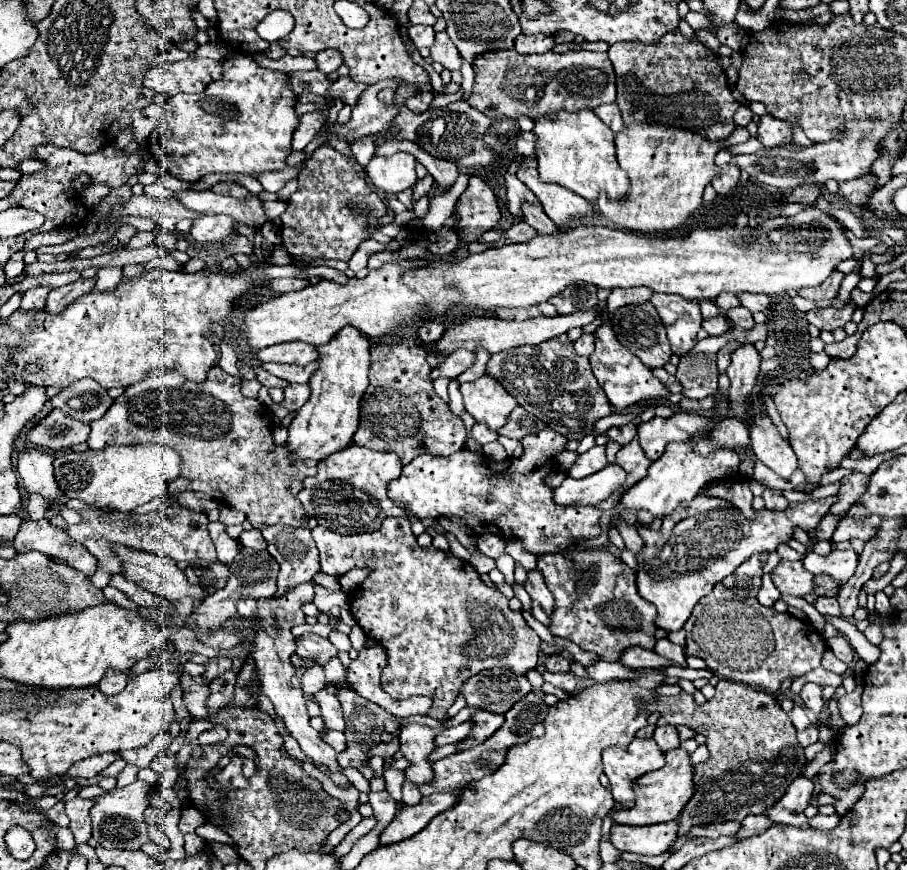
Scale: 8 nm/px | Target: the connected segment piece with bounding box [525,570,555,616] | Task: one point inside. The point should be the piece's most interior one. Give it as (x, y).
(535, 586)

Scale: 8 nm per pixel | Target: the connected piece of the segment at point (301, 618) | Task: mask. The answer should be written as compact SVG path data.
M311 580L307 584L299 584L295 590L283 594L281 598L257 600L257 614L255 614L257 624L255 624L255 638L253 638L253 658L255 658L255 664L257 664L259 674L261 674L261 686L263 686L261 690L263 690L263 694L273 702L275 712L283 718L287 730L299 742L305 756L311 758L317 768L327 768L327 776L339 788L349 788L351 782L349 782L349 778L345 774L341 774L341 766L339 766L339 762L335 758L337 752L319 738L317 730L313 730L309 726L309 714L307 714L307 708L305 708L303 692L299 688L291 686L291 676L295 674L295 670L291 666L291 660L289 660L291 654L295 652L295 636L291 634L291 626L305 622L305 614L301 612L301 604L313 600L315 586L317 586L317 582Z

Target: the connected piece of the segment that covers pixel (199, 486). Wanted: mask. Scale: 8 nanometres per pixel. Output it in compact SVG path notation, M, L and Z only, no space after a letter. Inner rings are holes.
M213 366L207 374L207 380L201 384L189 382L175 372L155 370L151 376L129 386L119 398L115 398L113 406L105 412L105 416L91 422L91 434L89 434L87 444L91 450L103 450L107 446L153 444L153 442L163 444L179 452L183 460L181 476L177 476L169 484L171 496L187 492L187 490L199 490L205 494L213 494L213 500L219 500L221 504L243 510L247 520L251 520L253 528L257 530L263 526L271 526L271 524L303 526L309 530L315 528L317 522L309 522L309 516L299 504L297 494L301 490L303 478L317 472L317 462L315 460L293 462L285 446L275 446L270 430L273 422L271 416L264 413L267 407L259 404L256 399L245 398L239 388L241 388L241 380L225 374L219 366Z

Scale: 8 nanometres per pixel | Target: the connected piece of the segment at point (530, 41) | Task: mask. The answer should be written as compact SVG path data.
M519 34L515 40L515 50L519 54L543 54L547 50L551 50L555 46L551 36L527 36L527 34Z

